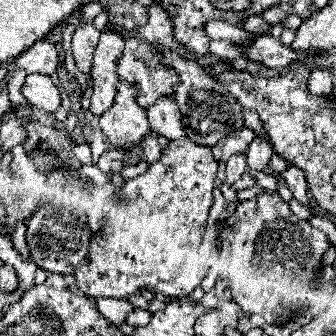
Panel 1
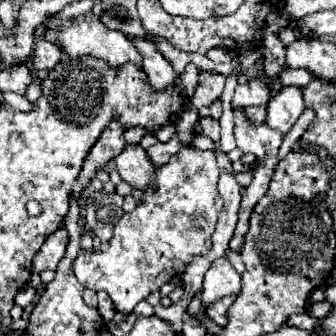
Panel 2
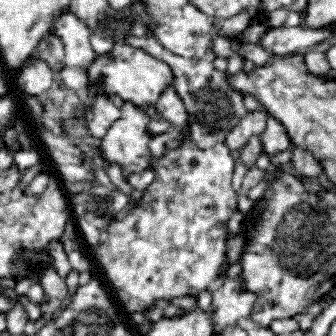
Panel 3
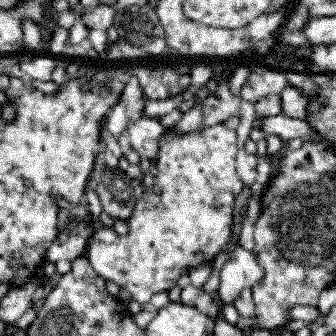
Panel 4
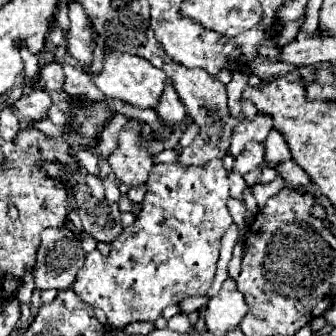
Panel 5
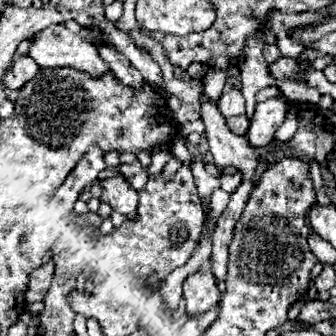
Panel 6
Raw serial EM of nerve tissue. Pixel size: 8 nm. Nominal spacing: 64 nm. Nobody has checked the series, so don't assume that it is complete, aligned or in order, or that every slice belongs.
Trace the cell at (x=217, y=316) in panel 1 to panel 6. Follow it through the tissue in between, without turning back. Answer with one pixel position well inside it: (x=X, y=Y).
(x=202, y=294)

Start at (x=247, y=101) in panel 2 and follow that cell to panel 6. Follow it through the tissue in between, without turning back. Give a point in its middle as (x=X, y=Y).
(x=232, y=104)

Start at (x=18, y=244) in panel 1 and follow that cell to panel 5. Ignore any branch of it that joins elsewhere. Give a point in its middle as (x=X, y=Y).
(x=24, y=294)

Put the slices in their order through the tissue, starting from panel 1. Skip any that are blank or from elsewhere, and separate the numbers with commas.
1, 3, 5, 4, 2, 6

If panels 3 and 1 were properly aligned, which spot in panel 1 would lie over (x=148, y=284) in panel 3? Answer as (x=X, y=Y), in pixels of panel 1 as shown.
(x=141, y=279)

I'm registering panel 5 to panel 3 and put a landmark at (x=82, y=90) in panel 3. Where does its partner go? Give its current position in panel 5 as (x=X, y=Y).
(x=93, y=93)

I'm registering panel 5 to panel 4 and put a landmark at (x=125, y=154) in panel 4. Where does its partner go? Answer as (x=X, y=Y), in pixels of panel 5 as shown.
(x=112, y=192)

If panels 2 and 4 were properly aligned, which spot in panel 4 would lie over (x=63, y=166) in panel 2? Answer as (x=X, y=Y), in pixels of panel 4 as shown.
(x=81, y=148)

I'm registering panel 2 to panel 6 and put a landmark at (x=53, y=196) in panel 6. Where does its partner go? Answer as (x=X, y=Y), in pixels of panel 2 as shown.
(x=76, y=177)

